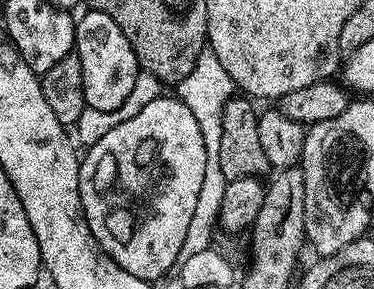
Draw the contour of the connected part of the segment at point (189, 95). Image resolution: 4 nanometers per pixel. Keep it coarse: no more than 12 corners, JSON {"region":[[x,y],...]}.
{"region":[[210,50],[177,85],[207,155],[180,261],[212,247],[228,181],[221,118],[236,95]]}

